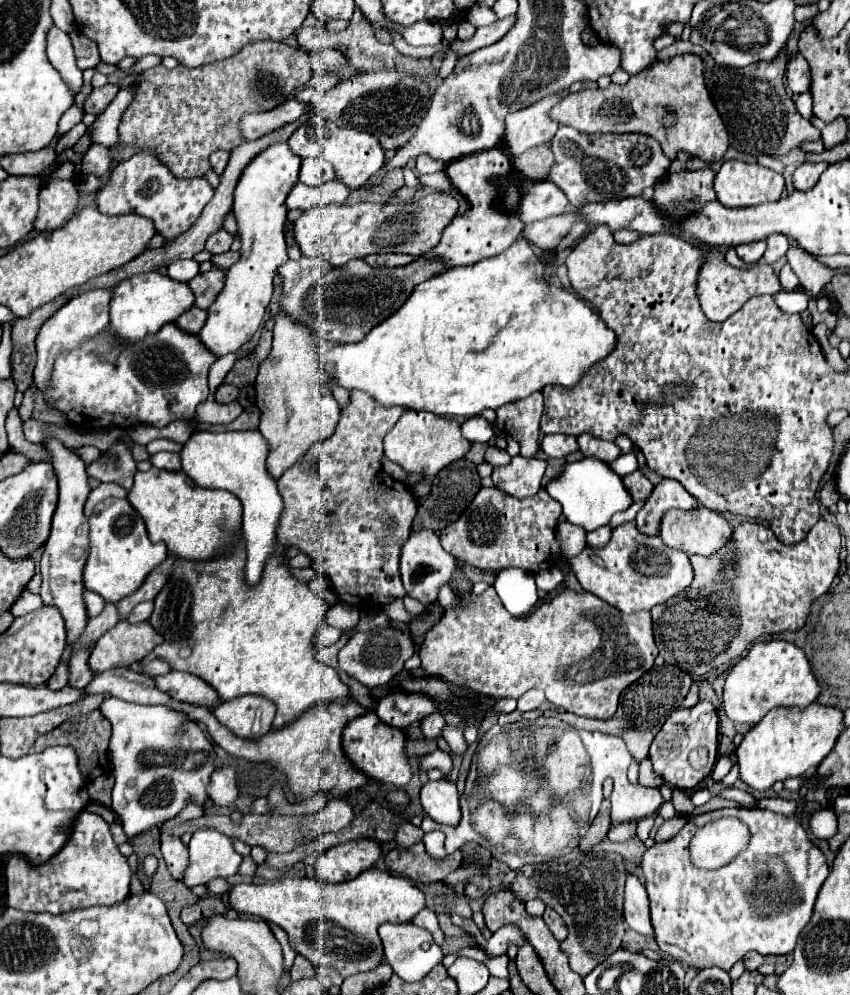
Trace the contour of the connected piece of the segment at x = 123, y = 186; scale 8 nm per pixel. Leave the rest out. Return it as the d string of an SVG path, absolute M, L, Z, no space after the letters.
M137 153L127 161L121 161L113 171L109 181L97 193L97 207L105 215L125 215L137 213L151 221L155 221L157 233L165 239L173 239L177 233L183 233L185 227L193 225L193 221L201 215L203 207L213 197L213 189L205 179L181 179L175 177L165 165L161 165L155 157Z

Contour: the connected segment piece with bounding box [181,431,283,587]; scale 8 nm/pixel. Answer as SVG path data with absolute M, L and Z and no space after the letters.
M195 431L181 449L183 471L205 489L227 489L239 497L243 505L243 541L247 551L245 581L249 587L257 585L263 575L265 563L277 551L275 531L283 513L283 497L277 491L277 483L269 479L265 469L267 445L259 431Z

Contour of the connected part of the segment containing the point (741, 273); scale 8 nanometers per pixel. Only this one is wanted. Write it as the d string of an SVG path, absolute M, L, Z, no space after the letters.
M687 239L687 241L695 247L699 247L705 253L705 261L703 261L703 265L699 269L699 275L697 275L695 291L697 291L703 313L711 321L725 321L727 317L737 313L747 299L751 299L755 295L765 295L765 293L773 295L773 293L781 291L781 285L779 285L777 275L773 273L771 265L759 263L759 265L753 265L753 269L737 269L737 267L731 267L725 261L725 253L721 249L713 247L713 245L707 245L699 239Z

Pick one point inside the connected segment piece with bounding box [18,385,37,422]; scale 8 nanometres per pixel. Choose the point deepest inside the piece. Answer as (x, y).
(25, 410)

